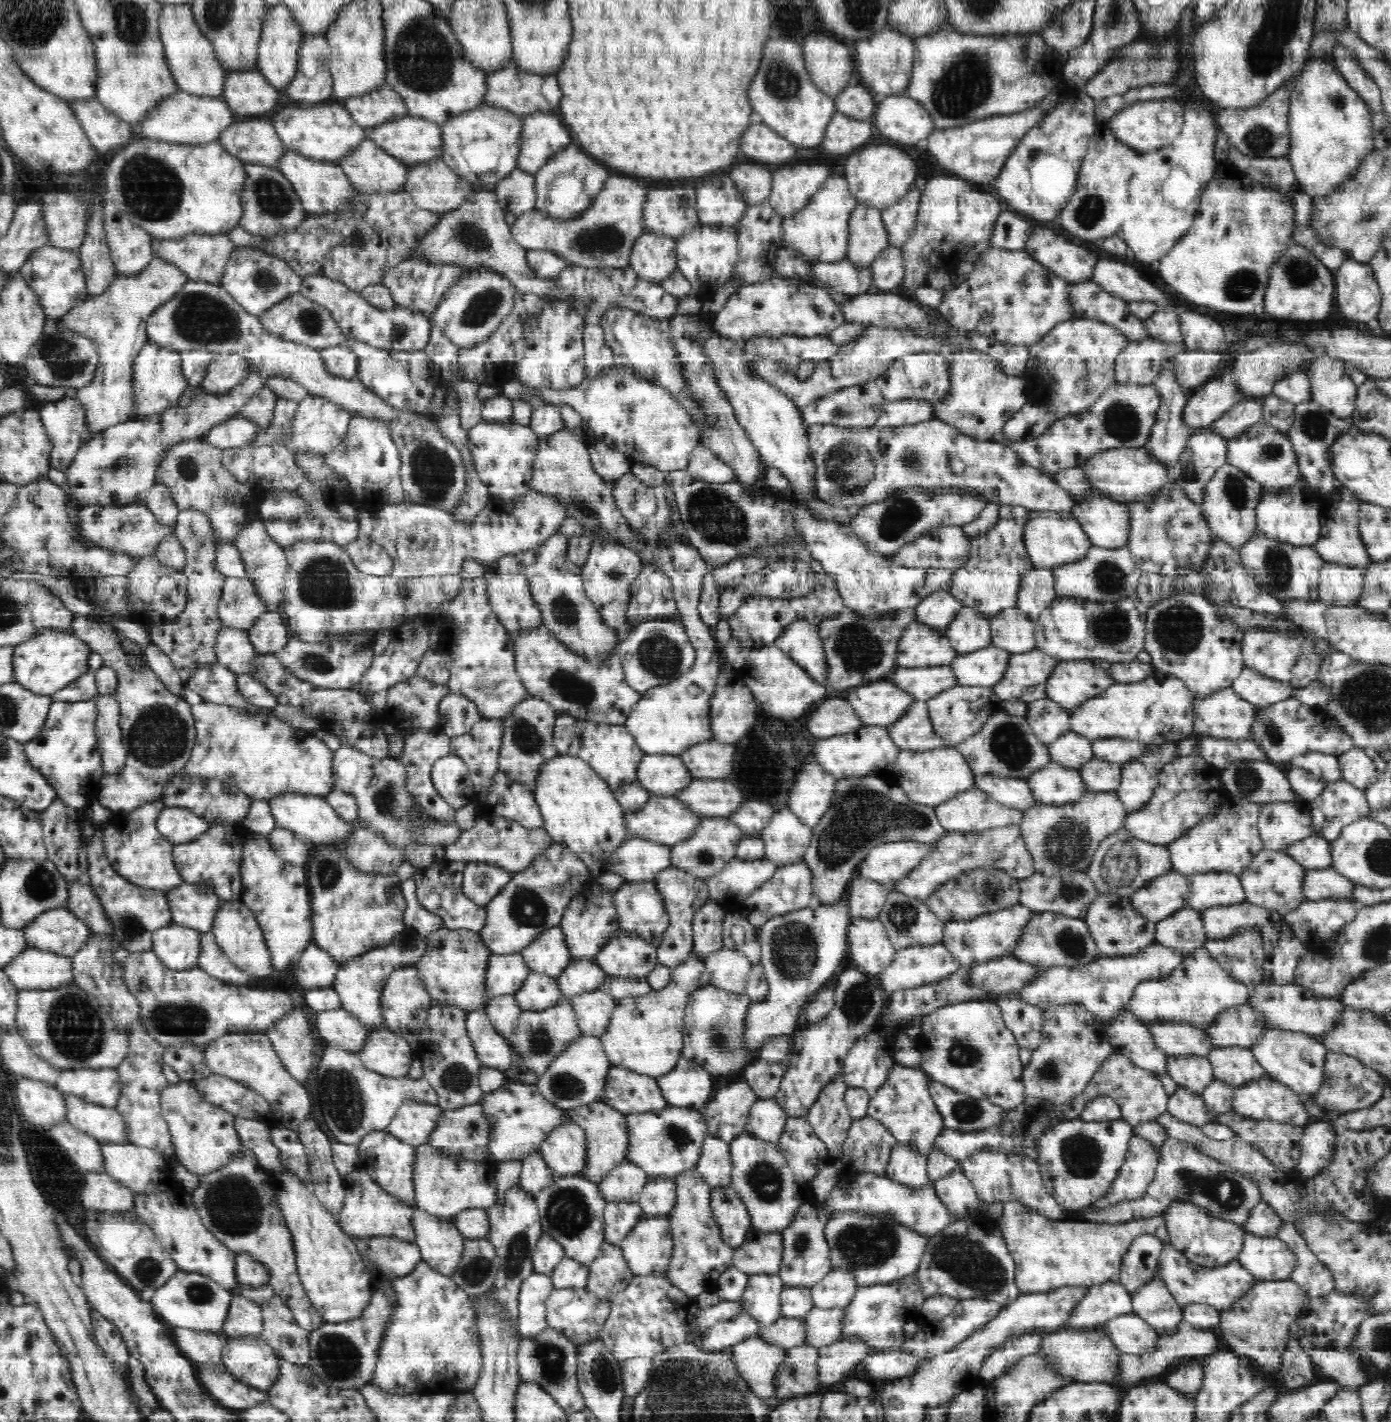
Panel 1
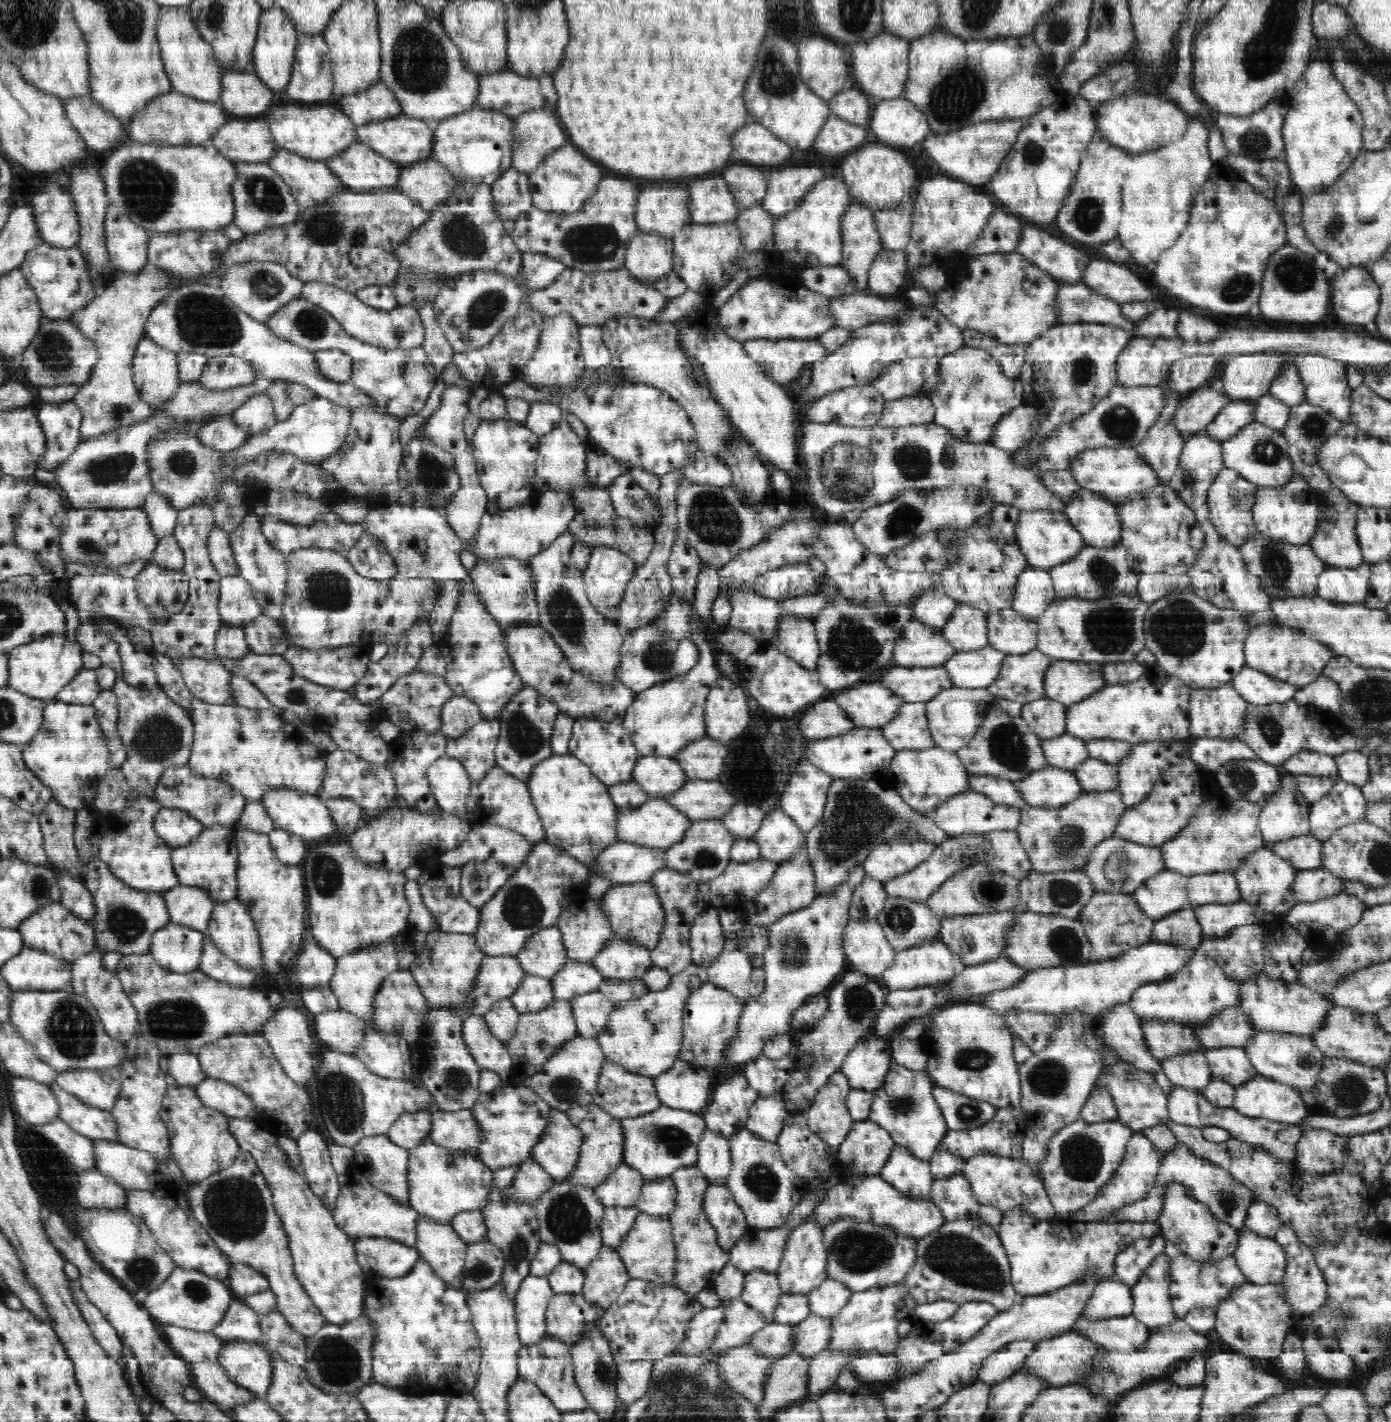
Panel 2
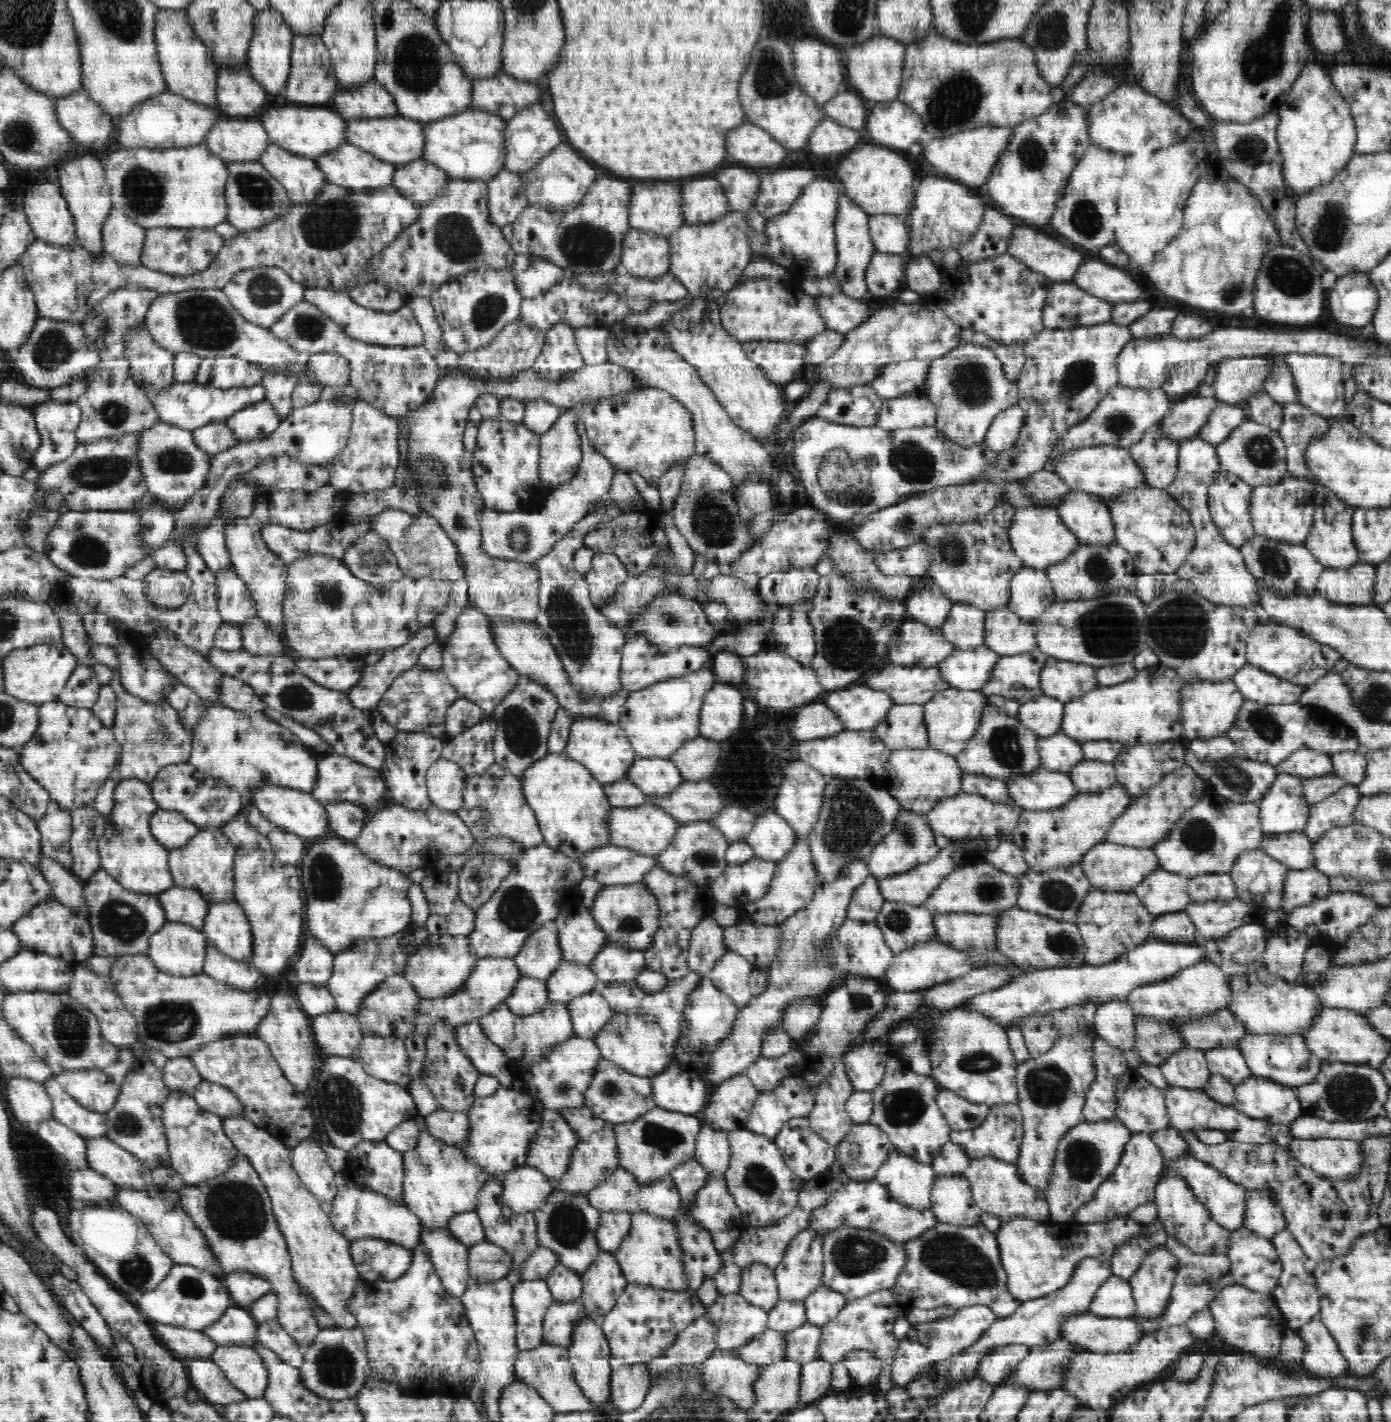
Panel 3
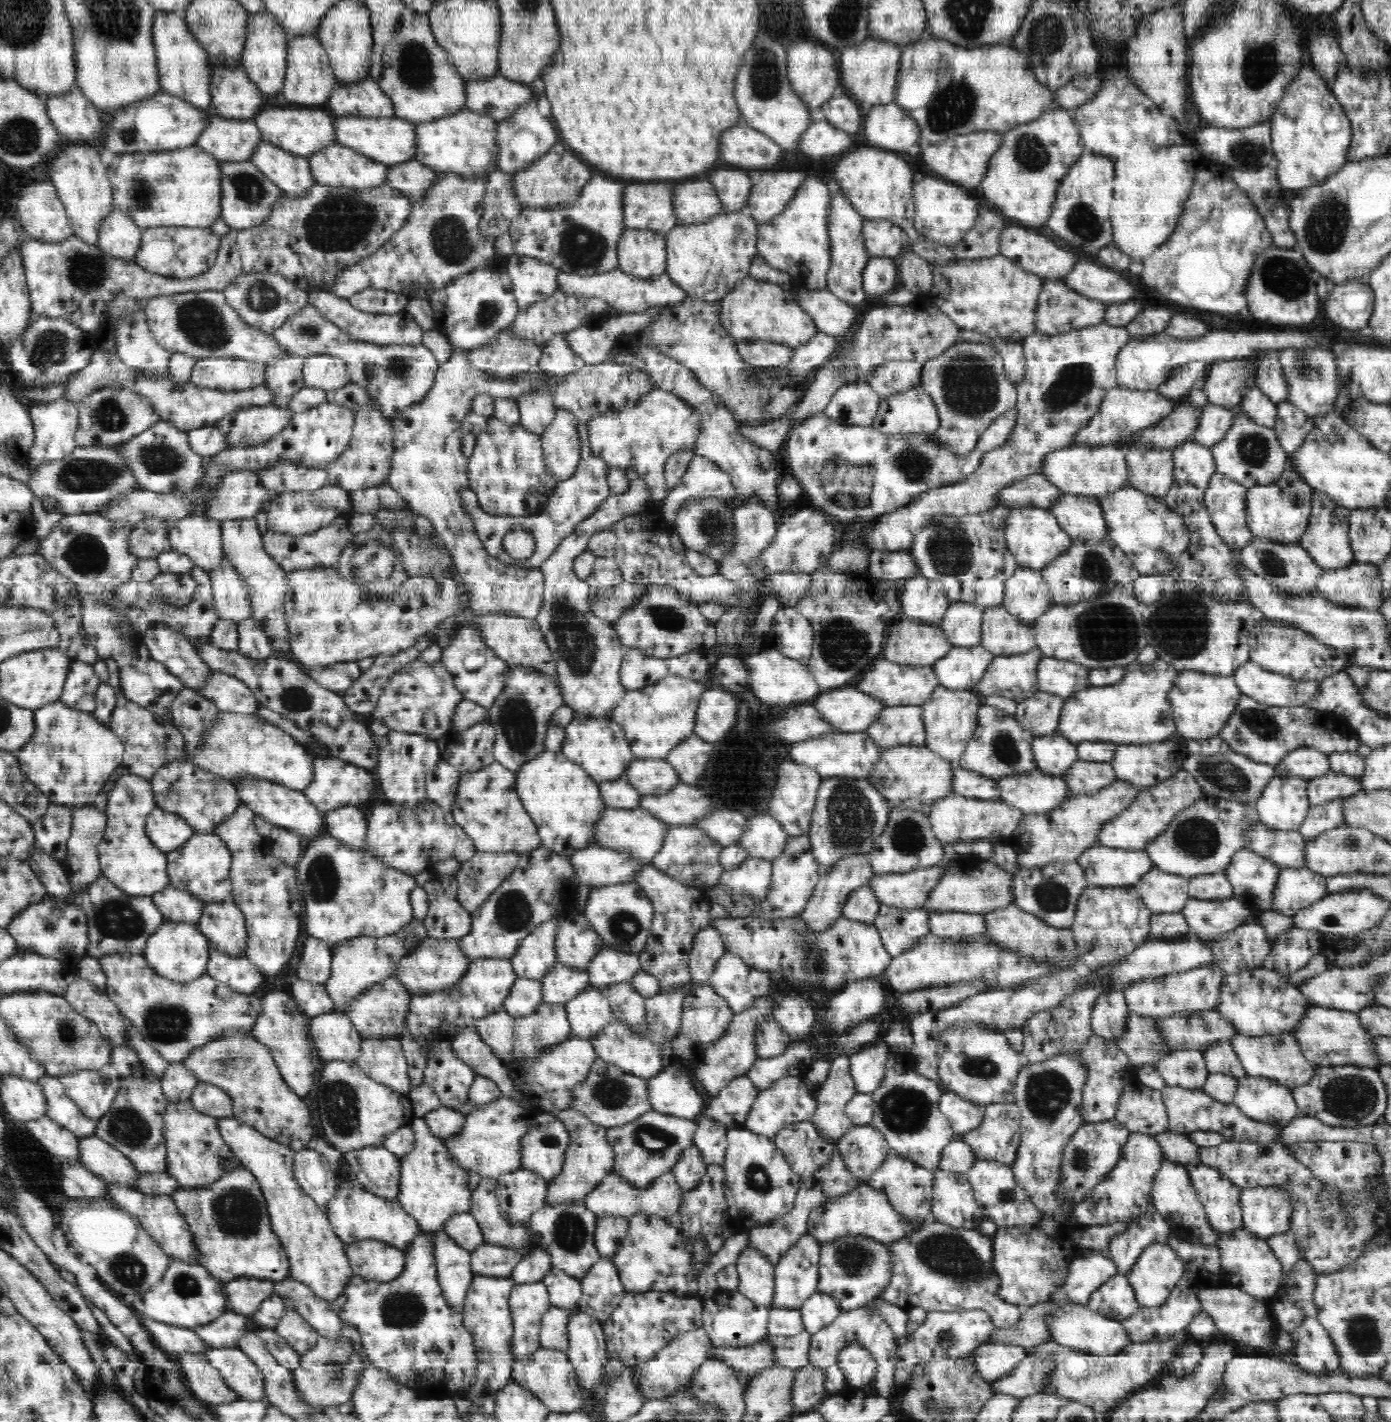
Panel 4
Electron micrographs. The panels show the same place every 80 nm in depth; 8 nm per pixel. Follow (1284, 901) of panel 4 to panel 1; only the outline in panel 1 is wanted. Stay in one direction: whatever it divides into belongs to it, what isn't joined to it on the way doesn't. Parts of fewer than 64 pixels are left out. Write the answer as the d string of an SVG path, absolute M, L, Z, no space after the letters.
M1331 866L1305 872L1303 893L1306 901L1323 899L1353 900L1356 884L1338 874Z

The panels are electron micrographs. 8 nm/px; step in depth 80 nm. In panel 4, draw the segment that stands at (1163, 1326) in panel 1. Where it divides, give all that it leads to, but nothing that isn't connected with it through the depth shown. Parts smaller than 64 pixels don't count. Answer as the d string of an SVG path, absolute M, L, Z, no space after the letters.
M1150 1244L1126 1275L1141 1308L1160 1308L1186 1273L1186 1263L1166 1244Z

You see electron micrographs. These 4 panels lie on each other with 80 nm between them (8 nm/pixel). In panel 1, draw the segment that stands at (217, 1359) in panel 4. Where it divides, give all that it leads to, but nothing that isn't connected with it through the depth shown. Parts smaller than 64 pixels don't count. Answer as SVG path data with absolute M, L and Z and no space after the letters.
M258 1334L256 1337L227 1337L221 1363L238 1382L258 1390L269 1391L280 1376L279 1362L281 1359Z

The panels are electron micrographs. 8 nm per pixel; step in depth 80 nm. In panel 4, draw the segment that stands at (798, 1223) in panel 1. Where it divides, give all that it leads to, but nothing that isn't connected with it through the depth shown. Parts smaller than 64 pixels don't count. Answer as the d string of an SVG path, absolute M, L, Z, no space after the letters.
M804 1234L801 1236L796 1245L786 1252L786 1255L782 1256L779 1264L775 1266L775 1294L772 1299L772 1306L769 1309L774 1308L786 1308L786 1309L796 1309L800 1310L801 1307L806 1303L806 1299L816 1293L816 1288L818 1286L820 1278L820 1256L821 1256L822 1245L814 1239L813 1236L809 1234Z

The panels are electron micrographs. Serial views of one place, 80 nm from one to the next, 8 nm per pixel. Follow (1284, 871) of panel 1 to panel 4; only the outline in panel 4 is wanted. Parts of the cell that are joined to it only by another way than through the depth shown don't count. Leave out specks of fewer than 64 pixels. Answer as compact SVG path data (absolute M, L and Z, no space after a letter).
M1242 848L1232 857L1224 873L1233 886L1233 898L1254 911L1266 912L1272 908L1280 869L1271 860Z

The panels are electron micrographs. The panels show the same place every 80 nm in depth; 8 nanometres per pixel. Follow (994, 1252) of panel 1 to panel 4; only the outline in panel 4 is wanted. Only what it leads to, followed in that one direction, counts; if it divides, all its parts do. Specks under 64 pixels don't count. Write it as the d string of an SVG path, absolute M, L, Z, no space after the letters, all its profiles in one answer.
M926 1222L917 1231L906 1235L898 1242L888 1244L888 1251L892 1253L892 1280L884 1288L878 1298L886 1304L899 1306L909 1310L911 1307L920 1307L927 1312L953 1312L959 1310L985 1311L992 1319L996 1329L1010 1329L1021 1322L1018 1305L1008 1304L998 1298L1000 1279L994 1273L994 1243L992 1236L980 1233L979 1229L954 1228L941 1222Z

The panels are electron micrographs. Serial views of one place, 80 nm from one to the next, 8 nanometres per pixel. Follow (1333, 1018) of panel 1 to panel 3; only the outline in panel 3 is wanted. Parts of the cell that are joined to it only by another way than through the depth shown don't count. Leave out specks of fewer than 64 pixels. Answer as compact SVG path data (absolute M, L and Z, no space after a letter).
M1266 966L1260 967L1254 972L1249 972L1237 977L1229 978L1229 987L1231 990L1229 1003L1225 1006L1234 1016L1244 1025L1247 1034L1302 1034L1313 1023L1318 1009L1321 1009L1320 999L1311 991L1310 987L1301 982L1288 982L1279 976L1276 976L1266 969Z

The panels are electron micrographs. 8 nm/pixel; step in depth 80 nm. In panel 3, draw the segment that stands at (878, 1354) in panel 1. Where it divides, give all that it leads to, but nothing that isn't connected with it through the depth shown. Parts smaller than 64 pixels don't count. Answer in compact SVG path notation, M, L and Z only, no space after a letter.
M851 1350L841 1363L848 1369L850 1379L861 1387L878 1380L883 1367L883 1362L867 1350Z

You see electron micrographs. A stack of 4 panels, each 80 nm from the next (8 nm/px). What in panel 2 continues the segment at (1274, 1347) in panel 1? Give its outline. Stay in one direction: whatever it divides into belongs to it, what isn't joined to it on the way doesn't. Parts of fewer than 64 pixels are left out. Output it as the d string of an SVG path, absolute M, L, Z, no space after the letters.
M1247 1283L1231 1292L1215 1308L1215 1330L1220 1336L1220 1342L1224 1342L1223 1346L1246 1357L1265 1358L1269 1361L1277 1359L1282 1354L1286 1335L1296 1327L1285 1295L1282 1284Z

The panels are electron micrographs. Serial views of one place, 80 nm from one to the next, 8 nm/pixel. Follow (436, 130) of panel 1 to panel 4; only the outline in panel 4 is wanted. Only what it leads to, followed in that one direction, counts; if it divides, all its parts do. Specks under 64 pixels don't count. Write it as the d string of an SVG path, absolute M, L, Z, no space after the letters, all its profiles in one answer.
M334 116L335 142L347 146L374 162L387 165L409 161L415 155L415 123L390 117L373 119L370 117Z

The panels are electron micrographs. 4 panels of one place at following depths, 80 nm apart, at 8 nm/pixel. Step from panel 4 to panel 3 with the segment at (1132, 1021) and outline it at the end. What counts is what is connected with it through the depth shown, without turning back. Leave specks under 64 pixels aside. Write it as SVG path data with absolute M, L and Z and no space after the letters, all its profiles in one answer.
M1154 1018L1135 1020L1134 1053L1146 1065L1161 1065L1169 1056L1186 1048L1180 1033L1172 1022L1158 1021Z

